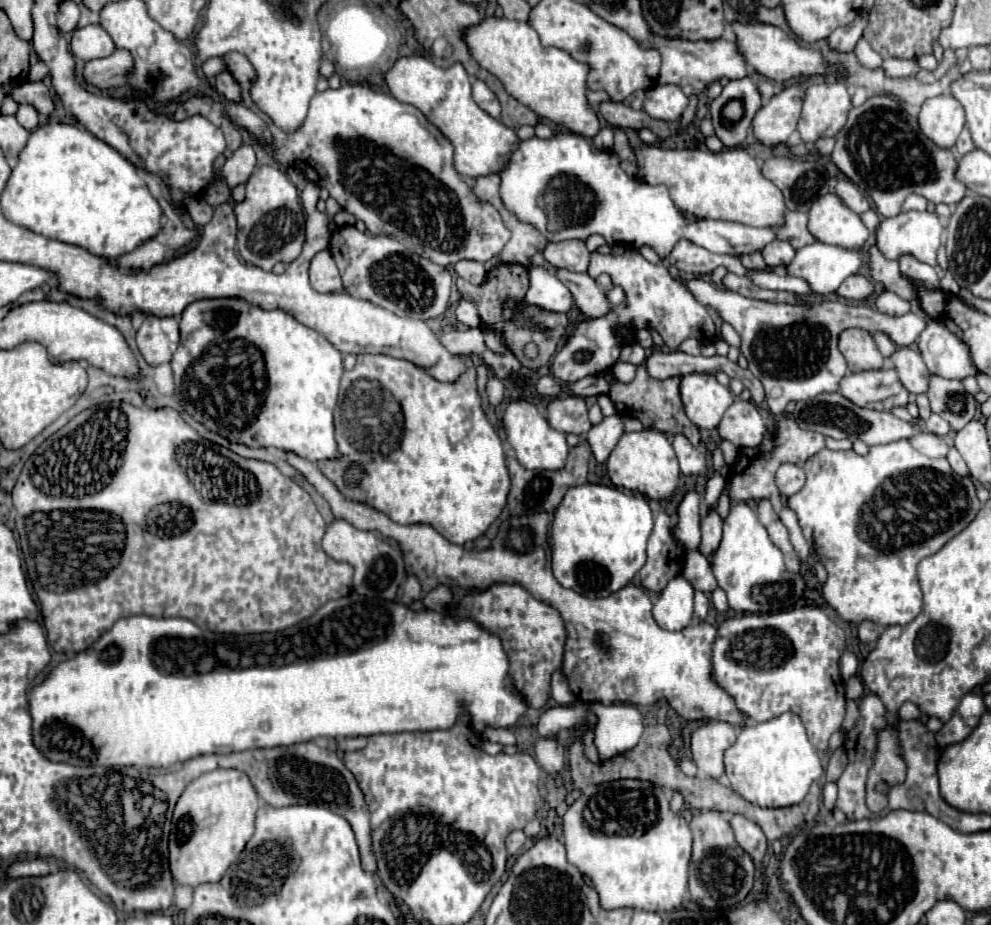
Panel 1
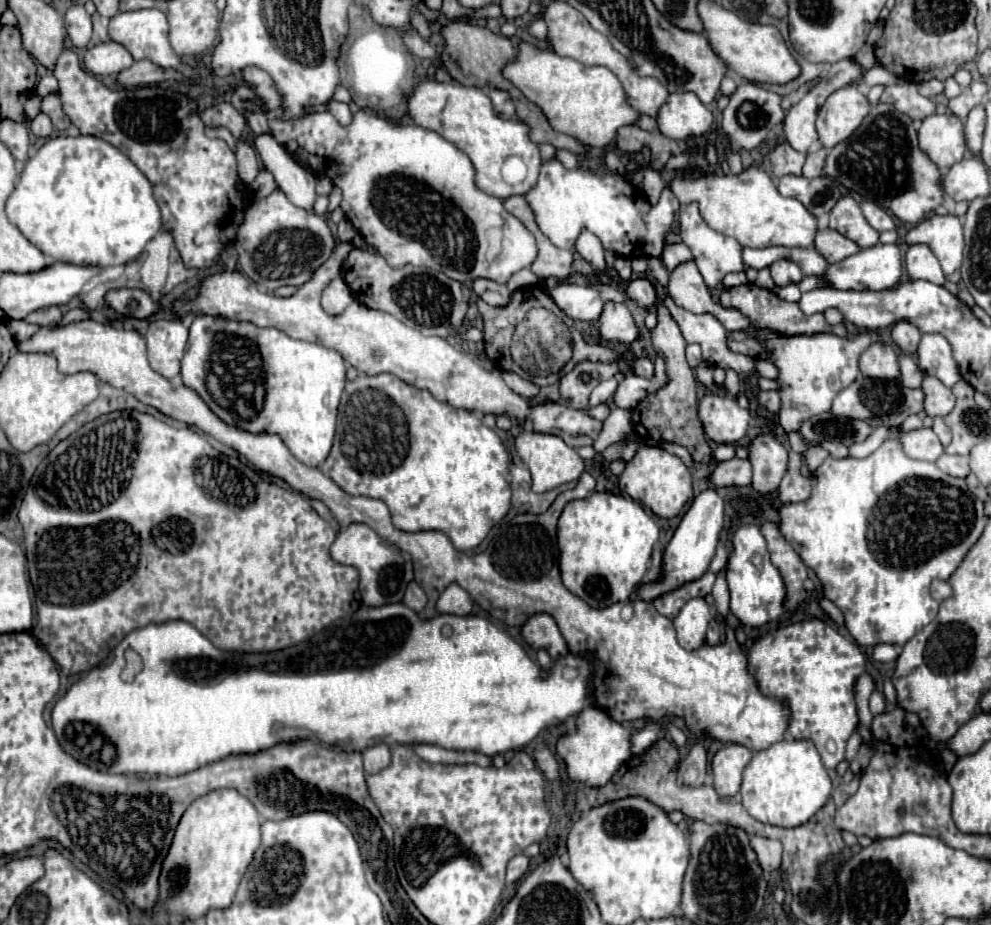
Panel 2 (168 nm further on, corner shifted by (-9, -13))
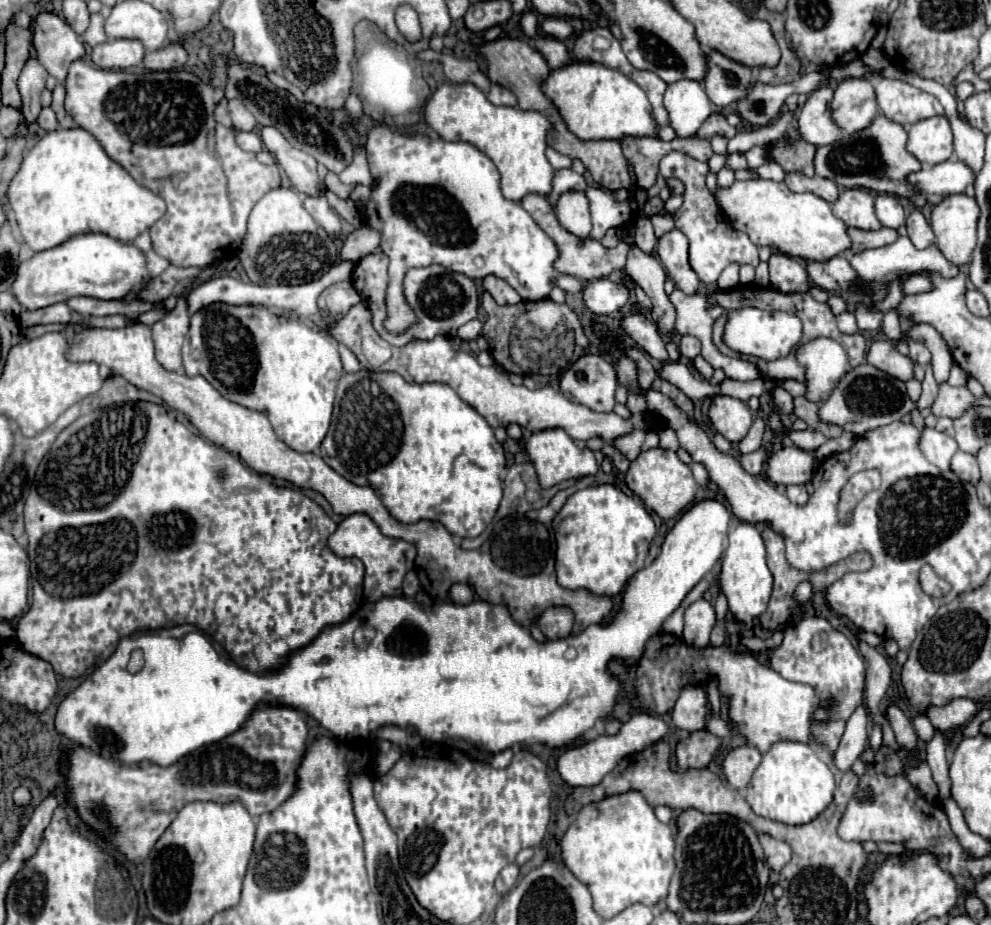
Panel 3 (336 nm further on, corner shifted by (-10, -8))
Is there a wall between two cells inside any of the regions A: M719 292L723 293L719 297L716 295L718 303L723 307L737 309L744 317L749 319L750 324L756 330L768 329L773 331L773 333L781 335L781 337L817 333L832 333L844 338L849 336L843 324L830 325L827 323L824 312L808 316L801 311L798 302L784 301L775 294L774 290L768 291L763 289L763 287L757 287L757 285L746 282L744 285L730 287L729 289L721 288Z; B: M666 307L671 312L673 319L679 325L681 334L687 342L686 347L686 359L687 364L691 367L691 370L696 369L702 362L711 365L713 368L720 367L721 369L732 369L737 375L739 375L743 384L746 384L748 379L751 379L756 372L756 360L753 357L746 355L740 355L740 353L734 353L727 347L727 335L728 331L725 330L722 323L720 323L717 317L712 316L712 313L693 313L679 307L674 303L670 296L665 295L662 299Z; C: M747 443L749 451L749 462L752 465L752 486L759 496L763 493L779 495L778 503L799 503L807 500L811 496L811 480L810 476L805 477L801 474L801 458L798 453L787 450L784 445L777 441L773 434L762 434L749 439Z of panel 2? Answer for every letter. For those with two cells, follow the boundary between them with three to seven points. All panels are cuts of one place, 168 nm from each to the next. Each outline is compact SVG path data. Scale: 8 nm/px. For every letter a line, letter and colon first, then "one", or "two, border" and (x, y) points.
A: one
B: two, border (688, 344), (695, 342), (699, 346), (701, 357), (704, 361)
C: two, border (790, 451), (787, 457), (786, 472), (782, 476), (775, 490), (776, 492)

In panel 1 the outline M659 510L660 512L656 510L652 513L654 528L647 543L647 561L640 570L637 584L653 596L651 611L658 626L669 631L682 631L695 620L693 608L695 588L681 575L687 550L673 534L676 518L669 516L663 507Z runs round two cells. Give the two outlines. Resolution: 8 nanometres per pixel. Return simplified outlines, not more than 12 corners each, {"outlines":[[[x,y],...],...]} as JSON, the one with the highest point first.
{"outlines":[[[663,507],[637,584],[651,596],[681,575],[686,548],[673,534],[676,518]],[[680,576],[653,596],[658,626],[682,631],[694,622],[695,588]]]}

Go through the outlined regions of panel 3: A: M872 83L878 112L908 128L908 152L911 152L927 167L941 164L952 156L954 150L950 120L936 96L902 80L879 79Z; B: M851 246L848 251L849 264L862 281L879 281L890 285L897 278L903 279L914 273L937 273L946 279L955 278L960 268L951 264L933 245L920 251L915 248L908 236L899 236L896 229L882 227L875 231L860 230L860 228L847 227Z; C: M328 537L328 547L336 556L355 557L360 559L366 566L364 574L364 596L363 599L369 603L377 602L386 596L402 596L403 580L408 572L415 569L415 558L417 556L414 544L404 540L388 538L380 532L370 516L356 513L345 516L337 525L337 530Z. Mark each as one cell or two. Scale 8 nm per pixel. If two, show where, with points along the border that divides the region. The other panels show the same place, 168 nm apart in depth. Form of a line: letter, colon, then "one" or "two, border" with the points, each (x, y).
A: two, border (944, 113), (919, 119), (908, 128)
B: two, border (899, 237), (887, 244), (866, 248), (850, 256)
C: one

